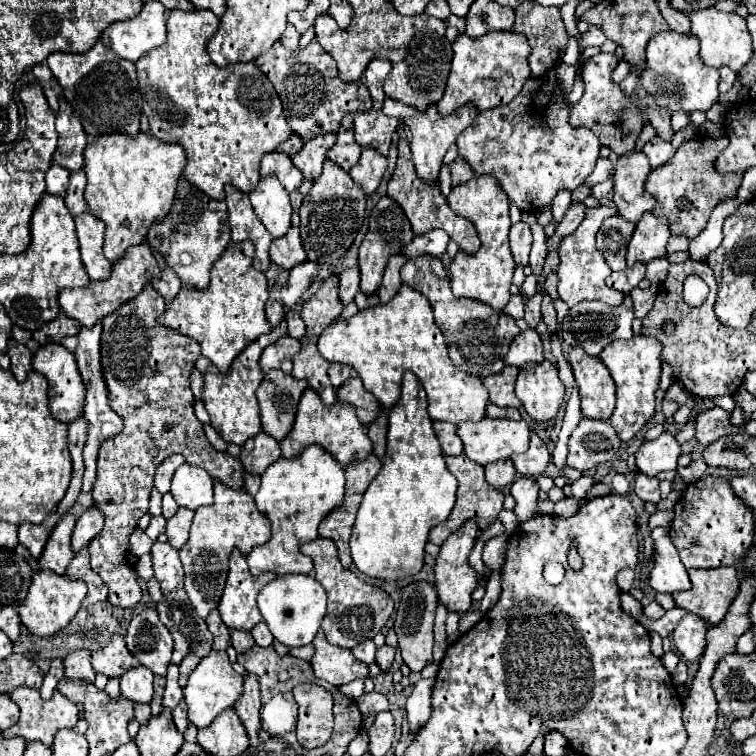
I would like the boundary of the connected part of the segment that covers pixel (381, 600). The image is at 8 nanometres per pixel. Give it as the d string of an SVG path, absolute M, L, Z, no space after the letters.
M315 538L315 542L303 544L301 552L313 560L315 578L325 588L329 598L327 614L323 620L323 632L327 640L341 648L355 648L365 640L373 640L373 636L385 628L385 624L393 614L393 600L389 598L389 594L377 586L365 584L351 570L343 568L337 558L337 548L333 540Z

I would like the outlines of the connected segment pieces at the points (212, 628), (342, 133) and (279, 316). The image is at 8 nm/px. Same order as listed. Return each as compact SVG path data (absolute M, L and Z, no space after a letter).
M217 610L207 618L207 626L209 626L209 632L213 634L213 640L215 640L213 648L225 652L229 648L229 644L231 644L231 638L229 638L229 628L223 624Z
M345 116L341 130L337 132L337 142L331 148L331 152L327 152L327 158L349 172L357 164L359 156L361 156L361 148L359 144L355 144L355 138L353 138L353 118Z
M269 300L267 306L265 306L265 312L267 312L267 320L273 324L273 326L279 326L281 320L285 318L285 310L283 310L283 304L277 302L277 300Z

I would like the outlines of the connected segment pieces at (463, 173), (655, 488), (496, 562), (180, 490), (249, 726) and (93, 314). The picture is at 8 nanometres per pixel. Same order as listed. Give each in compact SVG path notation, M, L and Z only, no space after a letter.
M457 157L451 167L451 186L457 186L474 177L474 172L462 158Z
M637 474L633 492L635 492L635 496L637 496L639 500L643 500L643 502L653 502L653 504L657 504L657 502L661 500L659 480L657 480L657 478L649 478L649 476Z
M501 534L501 536L495 536L491 538L487 544L485 544L485 550L483 550L483 562L485 566L495 572L503 566L503 552L507 548L507 536Z
M183 464L177 468L171 480L171 496L179 506L189 510L197 510L199 506L211 506L213 480L203 468Z
M249 674L245 678L245 690L243 690L243 696L239 698L239 704L235 704L235 712L237 716L241 718L247 734L251 740L261 740L259 738L259 730L261 730L261 724L259 724L259 708L261 708L261 702L259 702L259 684L255 680L255 674Z
M139 244L135 248L129 248L127 254L123 256L123 260L119 260L119 264L113 264L113 272L111 278L105 282L91 282L87 288L71 288L71 290L63 290L59 294L59 306L61 312L67 318L77 320L81 326L95 326L99 320L103 320L105 316L109 316L111 312L115 312L121 304L129 302L131 298L135 298L147 284L151 284L153 280L159 280L159 266L157 260L153 256L153 250L149 248L149 244Z

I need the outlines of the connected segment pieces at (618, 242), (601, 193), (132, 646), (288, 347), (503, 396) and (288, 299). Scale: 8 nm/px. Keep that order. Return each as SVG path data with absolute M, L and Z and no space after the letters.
M611 216L611 220L605 220L603 226L597 232L597 250L603 254L607 264L613 270L625 270L625 252L627 244L633 236L635 226L621 216Z
M611 170L611 176L605 182L601 182L591 189L591 196L596 199L605 198L611 190L613 190L613 170Z
M147 608L137 614L125 634L129 652L157 676L167 674L167 666L173 654L173 638L169 630L161 624L155 608Z
M281 336L277 342L269 344L259 360L259 366L267 374L269 370L283 370L285 374L291 374L293 368L293 356L301 350L301 342L291 336Z
M505 366L503 372L495 374L495 376L487 376L483 378L485 388L489 390L489 400L501 408L513 406L513 408L521 408L519 398L515 396L515 378L517 378L517 368Z
M303 262L291 270L287 284L281 288L281 298L285 302L285 310L295 306L295 302L301 298L301 294L307 292L307 288L317 278L317 274L319 274L319 264L315 264L315 262Z

